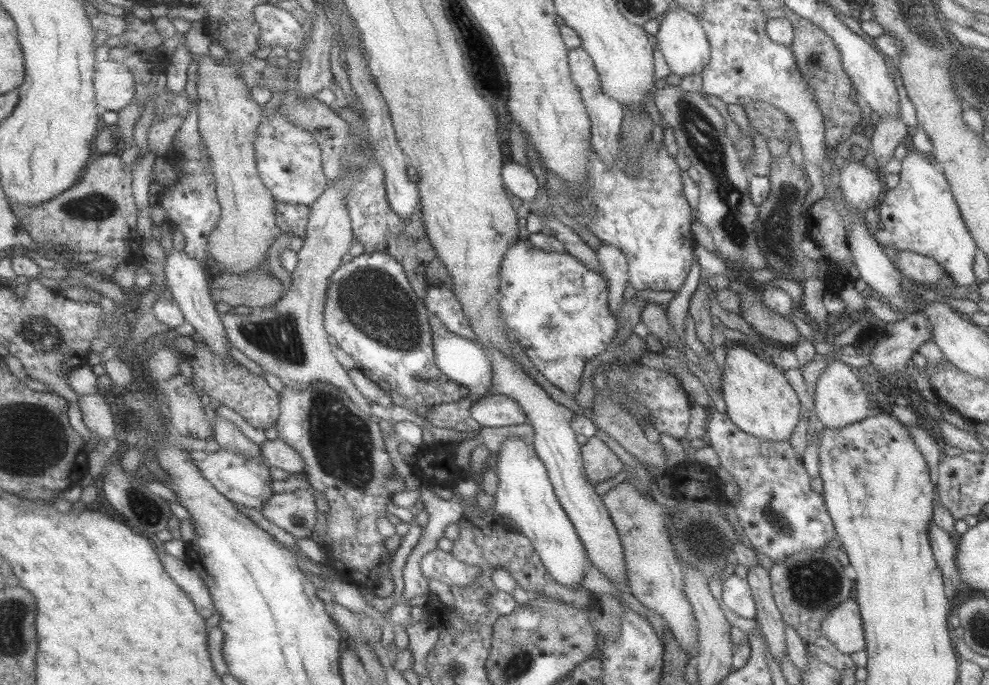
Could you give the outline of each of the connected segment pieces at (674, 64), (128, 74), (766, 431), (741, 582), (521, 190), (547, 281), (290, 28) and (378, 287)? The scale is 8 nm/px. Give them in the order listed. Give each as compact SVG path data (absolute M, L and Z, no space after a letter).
M675 4L662 16L659 30L654 37L657 42L656 47L663 56L663 63L667 65L671 74L677 74L681 78L690 74L699 74L709 63L710 58L710 48L701 21Z
M108 58L105 62L97 62L94 80L96 86L97 106L104 110L113 110L116 113L123 110L133 98L136 98L136 75L125 64Z
M743 343L727 346L725 353L719 394L726 404L729 420L739 430L755 438L769 442L788 440L799 422L799 411L803 408L792 385L785 379L783 370L761 359Z
M733 573L727 576L721 584L720 597L726 608L741 618L753 619L756 616L756 606L747 580Z
M519 162L506 163L502 175L510 192L523 201L532 203L541 190L541 184L531 172L531 168Z
M528 238L518 240L509 249L501 269L501 308L508 320L511 334L519 342L537 370L569 396L577 394L581 371L587 360L602 354L615 336L615 318L608 309L608 281L589 270L576 256L569 253L547 252L537 248Z
M263 3L257 6L255 15L261 26L261 47L278 46L300 52L305 32L291 12Z
M386 252L361 253L345 263L331 278L325 306L325 326L332 340L355 361L394 400L394 404L419 411L423 406L458 403L469 396L470 388L449 378L437 364L434 334L429 320L431 312L412 287L405 267Z

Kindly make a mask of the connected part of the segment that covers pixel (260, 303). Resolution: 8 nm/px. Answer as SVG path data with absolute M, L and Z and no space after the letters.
M257 269L247 274L231 274L223 272L212 282L213 300L217 303L226 303L232 309L255 311L265 309L271 305L280 306L284 296L283 282L264 270Z

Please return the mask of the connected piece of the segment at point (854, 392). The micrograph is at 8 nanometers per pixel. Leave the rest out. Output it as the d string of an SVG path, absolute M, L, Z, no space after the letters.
M837 358L821 372L813 394L815 414L824 427L839 428L872 415L867 402L870 396L861 373Z

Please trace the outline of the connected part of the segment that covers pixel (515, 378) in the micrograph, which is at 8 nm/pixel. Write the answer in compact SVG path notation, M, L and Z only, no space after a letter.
M485 346L494 364L494 379L491 392L499 392L514 398L520 403L534 428L533 443L539 458L547 466L547 470L564 510L577 530L588 559L593 567L603 573L610 583L628 585L627 572L625 572L624 550L621 548L620 536L613 526L612 520L604 507L599 495L593 490L594 484L590 482L584 470L583 456L577 443L577 431L572 427L572 420L577 413L558 404L543 390L541 386L523 372L521 366L513 358L505 356L500 350Z

